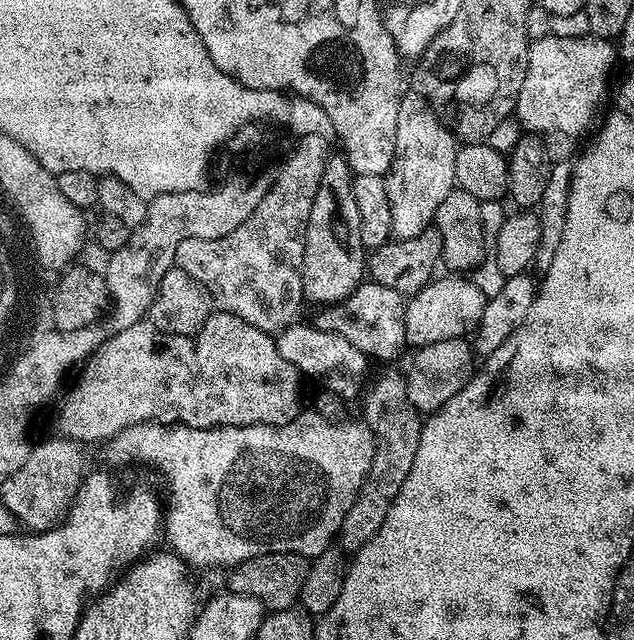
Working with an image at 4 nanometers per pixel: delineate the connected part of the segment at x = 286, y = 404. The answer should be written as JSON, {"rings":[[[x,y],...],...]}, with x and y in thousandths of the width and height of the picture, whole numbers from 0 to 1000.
{"rings":[[[349,483],[339,484],[322,502],[322,508],[308,523],[267,523],[263,517],[251,517],[241,505],[235,502],[222,502],[215,506],[202,508],[191,514],[181,516],[180,530],[169,528],[161,541],[128,569],[126,578],[121,581],[123,594],[109,605],[96,619],[98,631],[91,636],[91,673],[93,681],[121,689],[125,694],[155,692],[172,689],[180,684],[186,675],[197,667],[205,667],[210,661],[226,658],[248,658],[251,661],[265,661],[290,667],[390,667],[399,661],[415,661],[424,667],[442,667],[448,661],[461,661],[470,653],[478,641],[476,631],[476,597],[478,588],[461,570],[454,570],[454,564],[448,564],[448,558],[442,558],[434,531],[427,528],[418,517],[412,517],[407,511],[391,508],[391,502],[385,502],[379,495],[372,495],[366,489]]]}

